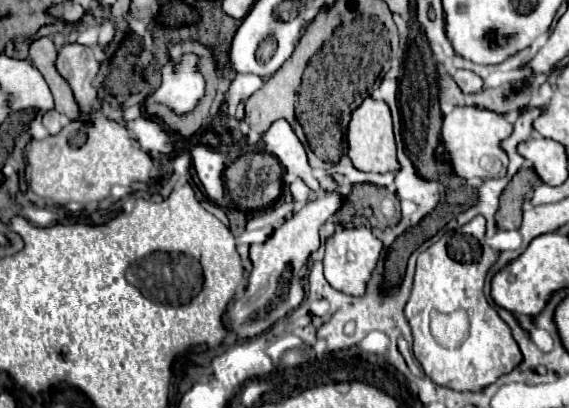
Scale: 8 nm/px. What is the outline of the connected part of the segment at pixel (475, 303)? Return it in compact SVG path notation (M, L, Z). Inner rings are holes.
M476 217L470 223L466 223L462 229L458 229L460 235L474 237L480 245L480 259L472 261L454 261L448 255L446 249L446 237L442 237L438 243L430 245L426 251L418 255L416 275L410 299L404 307L406 319L412 327L414 337L414 355L418 363L422 365L424 373L450 389L456 391L478 391L488 387L496 381L496 371L502 367L510 367L512 371L520 361L522 353L510 333L510 327L498 317L498 313L488 305L484 297L484 279L490 267L496 263L498 253L486 243L486 219ZM456 309L464 309L468 313L470 333L456 349L444 349L430 333L430 315L432 311L438 313L454 313Z

